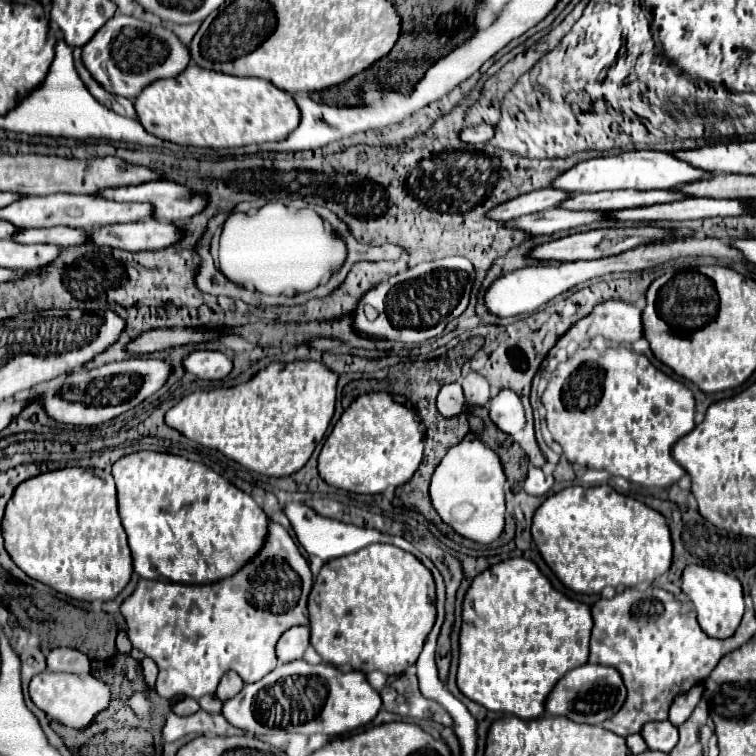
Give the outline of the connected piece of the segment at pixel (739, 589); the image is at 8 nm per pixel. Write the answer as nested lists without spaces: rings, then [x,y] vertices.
[[[687,566],[683,570],[683,592],[689,594],[691,602],[695,604],[697,620],[699,626],[713,638],[727,638],[731,636],[745,612],[745,598],[743,598],[743,586],[737,578],[719,572],[719,570],[709,570],[703,566]]]

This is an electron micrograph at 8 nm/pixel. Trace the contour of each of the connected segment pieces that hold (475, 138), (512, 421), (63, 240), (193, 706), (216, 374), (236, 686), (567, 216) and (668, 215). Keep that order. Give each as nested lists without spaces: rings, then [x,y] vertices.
[[[479,124],[479,126],[469,126],[461,132],[461,140],[465,142],[471,142],[471,144],[477,144],[477,142],[487,142],[491,140],[495,134],[495,126],[485,126],[485,124]]]
[[[501,390],[495,398],[491,398],[489,414],[497,428],[509,436],[519,434],[525,428],[523,404],[511,390]]]
[[[27,228],[13,236],[15,242],[21,244],[57,244],[57,246],[79,246],[89,240],[89,234],[85,230],[73,230],[73,228]]]
[[[184,698],[177,700],[172,705],[172,711],[180,716],[190,715],[197,712],[200,709],[200,706],[196,700],[191,698]]]
[[[197,350],[191,356],[187,356],[183,364],[187,372],[203,380],[223,380],[233,370],[233,362],[225,354],[211,350]]]
[[[225,672],[219,682],[219,688],[217,688],[217,698],[225,702],[225,700],[237,696],[241,692],[241,688],[243,688],[241,676],[237,676],[237,672]]]
[[[551,208],[547,212],[521,216],[507,224],[517,226],[525,230],[527,234],[539,236],[539,234],[555,234],[559,230],[569,230],[569,228],[577,228],[577,226],[585,226],[585,224],[601,222],[601,220],[609,220],[607,212],[573,212],[573,210]]]
[[[687,198],[671,204],[655,204],[643,208],[629,208],[611,212],[617,222],[643,222],[643,220],[695,220],[709,216],[739,216],[747,214],[747,206],[737,200],[715,200],[715,198]]]

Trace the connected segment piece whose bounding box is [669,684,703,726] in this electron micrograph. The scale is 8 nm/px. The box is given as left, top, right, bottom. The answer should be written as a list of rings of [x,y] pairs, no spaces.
[[[699,684],[697,688],[693,688],[693,690],[689,690],[687,694],[679,696],[677,702],[673,702],[673,706],[669,708],[669,722],[671,722],[673,726],[681,726],[681,722],[685,722],[685,720],[691,716],[693,708],[695,708],[697,702],[701,700],[701,692],[703,692],[703,686]]]

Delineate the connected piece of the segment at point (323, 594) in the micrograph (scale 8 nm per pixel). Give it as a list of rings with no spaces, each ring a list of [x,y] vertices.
[[[371,544],[355,554],[329,560],[317,574],[309,594],[311,644],[323,662],[331,662],[335,666],[351,664],[353,670],[363,674],[373,670],[387,676],[403,674],[417,662],[417,654],[421,654],[421,646],[435,623],[435,600],[433,574],[419,558],[389,544]]]

